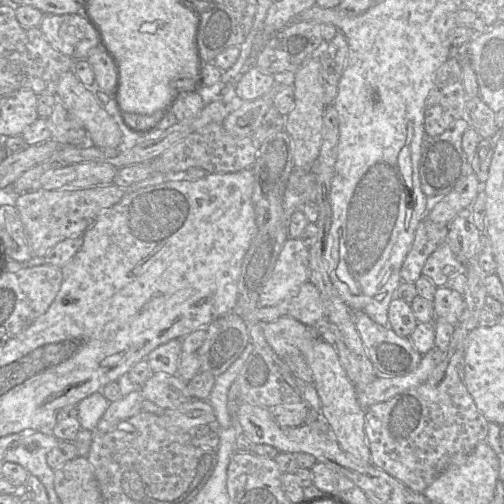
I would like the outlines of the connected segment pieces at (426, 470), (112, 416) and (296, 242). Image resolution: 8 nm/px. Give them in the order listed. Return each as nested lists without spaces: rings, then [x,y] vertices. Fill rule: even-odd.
[[[476,257],[467,262],[465,275],[464,310],[441,362],[423,384],[374,404],[365,413],[364,430],[371,463],[418,493],[423,493],[454,456],[471,452],[488,435],[489,422],[459,378],[468,335],[478,326],[479,313],[488,295],[484,285],[486,274]]]
[[[137,388],[120,400],[110,402],[107,410],[99,420],[95,432],[108,432],[122,421],[143,411],[144,399],[140,389]]]
[[[288,237],[258,298],[258,305],[274,306],[293,296],[308,281],[308,259],[309,248],[300,239]]]

